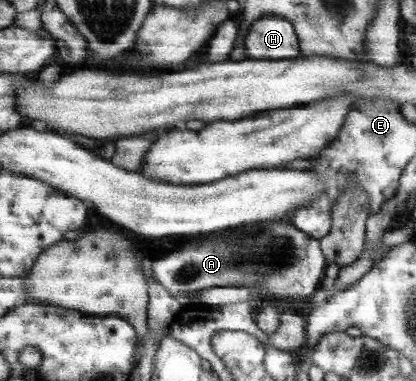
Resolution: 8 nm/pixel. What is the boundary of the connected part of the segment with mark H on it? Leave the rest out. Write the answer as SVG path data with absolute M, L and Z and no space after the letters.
M281 16L258 19L243 46L250 60L292 60L302 55L296 27Z

